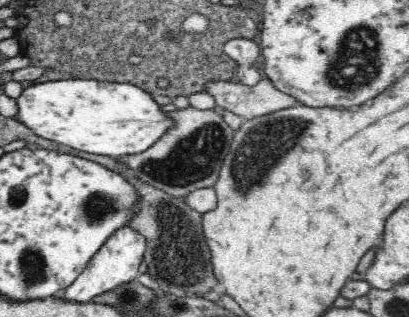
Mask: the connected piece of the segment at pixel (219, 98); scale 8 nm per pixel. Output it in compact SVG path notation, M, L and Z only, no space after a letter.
M261 79L253 86L218 80L208 82L203 91L215 97L216 105L221 110L231 111L247 119L299 105L298 100L282 93L268 79Z

